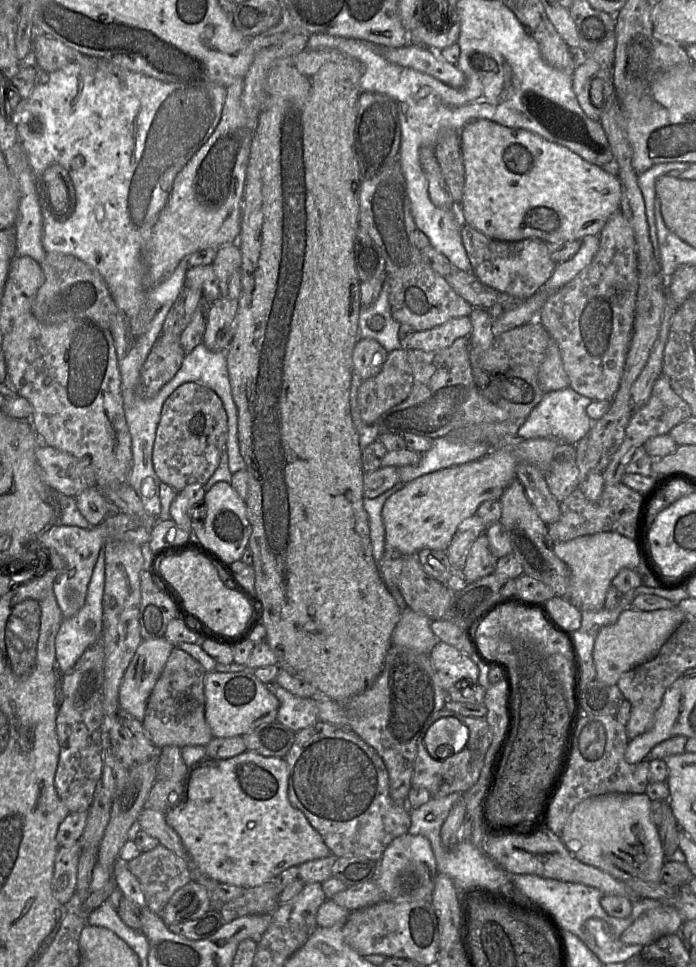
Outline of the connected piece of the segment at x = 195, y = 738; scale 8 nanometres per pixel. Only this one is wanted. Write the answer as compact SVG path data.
M177 647L172 649L148 699L145 717L142 722L150 740L159 750L166 746L176 746L181 749L187 746L202 746L206 748L214 738L205 719L204 686L206 674L204 667L190 654Z

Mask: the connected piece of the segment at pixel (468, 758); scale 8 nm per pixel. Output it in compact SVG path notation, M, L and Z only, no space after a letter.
M442 709L435 714L429 721L429 726L444 717L456 718L466 725L469 729L469 739L466 746L459 753L444 760L437 760L430 756L425 747L425 733L420 736L411 784L415 788L427 789L431 794L431 798L445 797L454 792L465 793L471 789L479 779L487 751L493 739L491 728L485 717L466 717L447 709Z

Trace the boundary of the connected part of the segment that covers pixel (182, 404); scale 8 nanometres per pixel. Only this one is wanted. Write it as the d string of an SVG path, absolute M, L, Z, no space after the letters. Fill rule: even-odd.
M197 383L181 385L162 408L153 448L156 475L177 492L192 484L205 485L219 466L227 437L227 413L220 397Z

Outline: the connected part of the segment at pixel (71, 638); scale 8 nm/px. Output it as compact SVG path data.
M103 547L103 549L99 553L97 562L93 570L93 573L92 573L92 576L88 585L86 600L83 607L75 616L63 620L56 636L56 640L55 640L56 660L58 663L59 670L63 674L69 672L73 668L77 660L85 652L85 650L89 648L90 646L92 646L97 641L99 641L102 636L104 588L105 588L105 552L104 552L104 547Z

